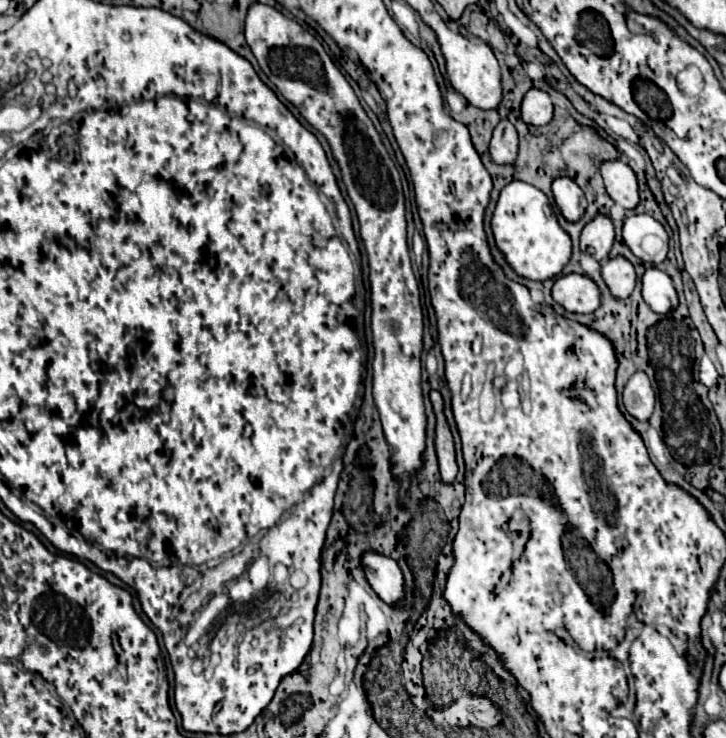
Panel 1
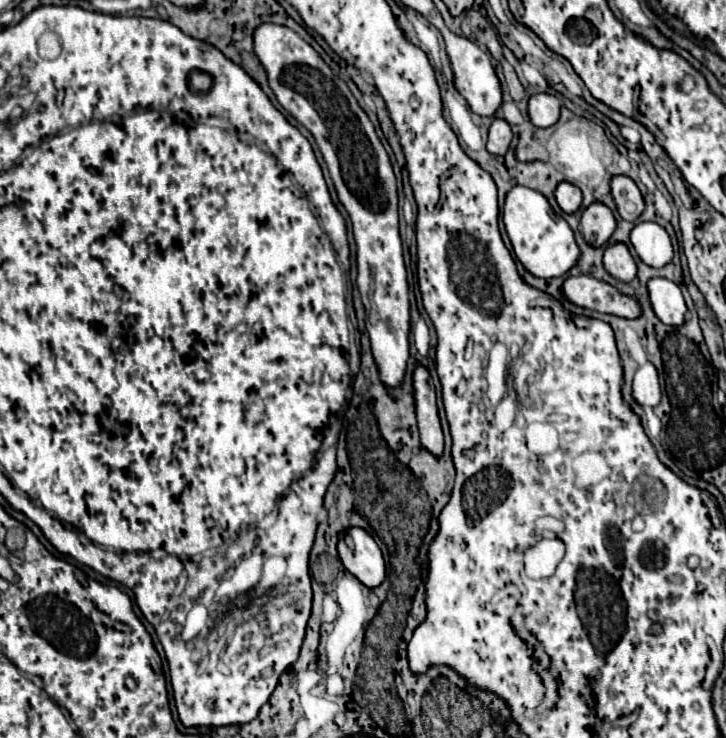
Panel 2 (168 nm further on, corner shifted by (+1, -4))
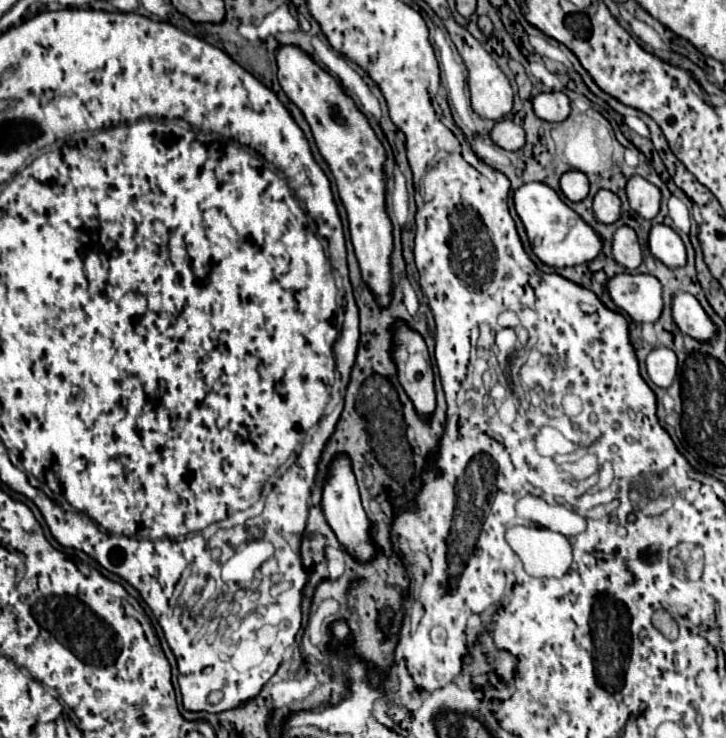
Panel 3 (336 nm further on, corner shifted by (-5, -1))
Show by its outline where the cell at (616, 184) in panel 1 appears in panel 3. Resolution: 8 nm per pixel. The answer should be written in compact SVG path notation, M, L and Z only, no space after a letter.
M634 175L628 185L626 185L626 195L628 201L632 205L632 209L644 217L644 219L654 219L660 211L660 201L662 201L662 193L656 185L652 185L650 181L646 181L640 175Z

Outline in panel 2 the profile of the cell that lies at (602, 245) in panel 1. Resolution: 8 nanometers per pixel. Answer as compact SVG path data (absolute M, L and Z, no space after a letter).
M590 204L584 212L582 212L582 236L584 240L598 248L604 246L608 242L608 238L612 236L614 228L616 228L616 220L610 208L606 208L604 204Z

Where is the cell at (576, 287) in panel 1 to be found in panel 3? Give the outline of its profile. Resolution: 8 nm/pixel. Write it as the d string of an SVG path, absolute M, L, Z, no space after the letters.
M648 273L616 275L606 285L614 303L636 323L654 323L662 315L662 285Z

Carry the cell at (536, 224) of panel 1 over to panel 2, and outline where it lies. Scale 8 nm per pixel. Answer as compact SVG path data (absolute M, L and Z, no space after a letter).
M514 186L506 194L504 202L504 212L502 212L502 222L506 228L506 234L512 242L516 258L522 262L522 266L536 278L556 278L566 274L578 260L580 250L574 240L574 232L562 220L556 216L548 200L526 186Z

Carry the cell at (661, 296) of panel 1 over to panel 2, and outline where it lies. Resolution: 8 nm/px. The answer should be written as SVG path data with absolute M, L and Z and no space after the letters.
M650 278L648 280L648 294L654 314L664 322L672 326L684 324L686 304L682 298L680 288L668 280L668 278Z

